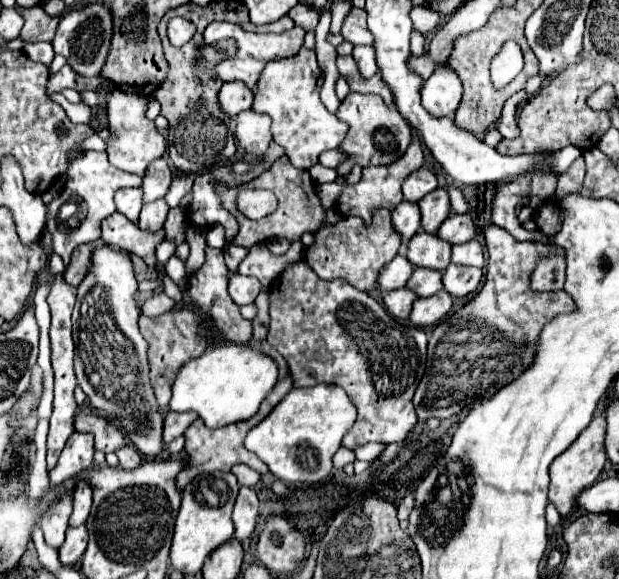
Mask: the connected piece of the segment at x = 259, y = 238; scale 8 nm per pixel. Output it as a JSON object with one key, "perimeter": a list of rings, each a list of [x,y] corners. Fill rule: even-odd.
{"perimeter":[[[283,155],[279,157],[267,171],[263,171],[259,177],[255,177],[253,181],[245,183],[243,189],[269,189],[277,195],[279,199],[279,207],[277,211],[273,211],[271,215],[259,219],[259,221],[251,221],[247,219],[245,215],[237,210],[236,207],[236,196],[239,191],[239,187],[227,187],[225,183],[221,181],[213,181],[215,185],[215,191],[223,203],[223,207],[227,211],[231,211],[231,215],[235,215],[237,223],[239,223],[239,233],[237,237],[233,239],[235,245],[241,245],[241,247],[251,247],[255,243],[263,243],[267,239],[273,239],[273,237],[283,237],[287,241],[299,241],[299,237],[305,233],[305,231],[317,231],[321,229],[323,225],[335,225],[339,221],[339,215],[335,209],[325,209],[321,205],[321,199],[317,197],[317,189],[315,189],[315,183],[311,179],[311,175],[307,171],[301,171],[301,169],[295,169],[289,159]],[[295,177],[295,179],[291,179]]]}

